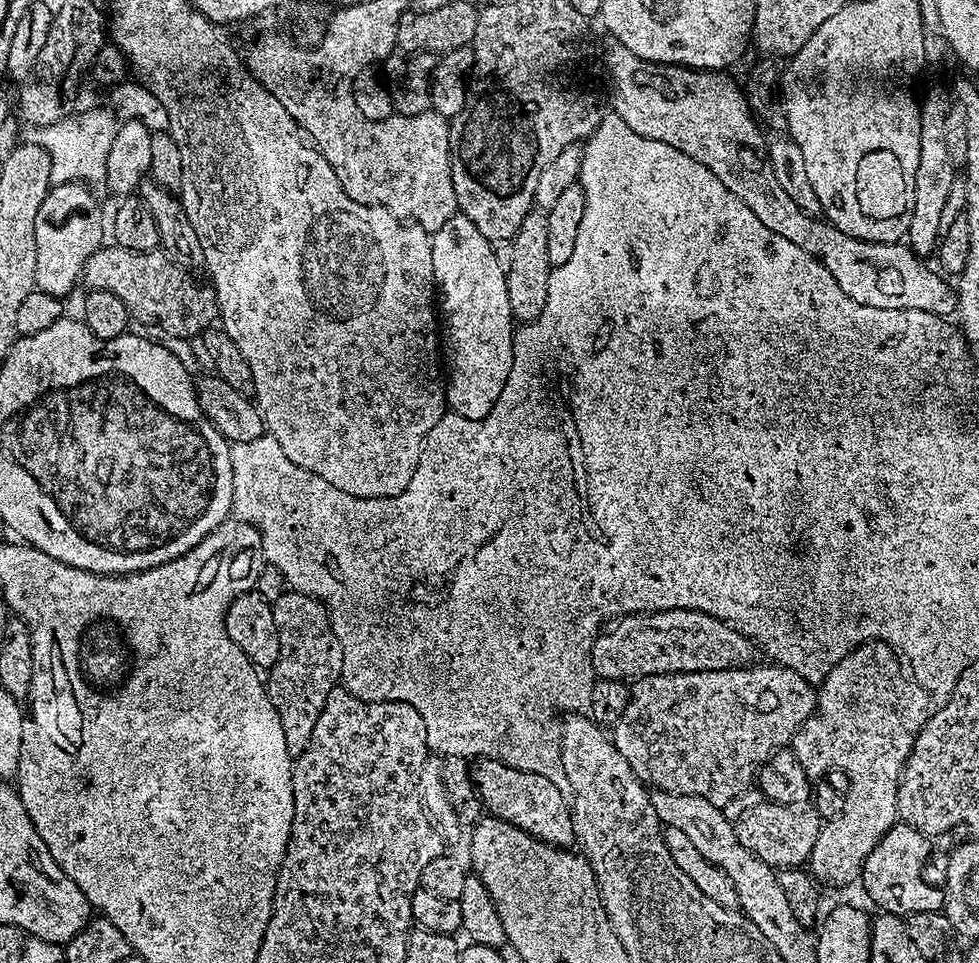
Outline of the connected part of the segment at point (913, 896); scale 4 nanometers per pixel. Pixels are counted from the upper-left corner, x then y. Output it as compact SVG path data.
M897 822L871 850L864 862L859 879L864 882L868 896L880 907L879 911L901 918L914 912L939 912L944 907L944 888L935 888L924 877L924 863L928 860L929 837L908 824Z

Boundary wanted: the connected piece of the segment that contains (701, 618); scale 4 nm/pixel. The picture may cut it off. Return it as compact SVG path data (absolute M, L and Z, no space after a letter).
M679 608L619 617L611 626L605 627L592 643L590 667L599 679L635 682L642 676L742 668L753 663L752 651L754 651L752 641L742 635L735 624L728 624L725 620L719 620L705 612Z

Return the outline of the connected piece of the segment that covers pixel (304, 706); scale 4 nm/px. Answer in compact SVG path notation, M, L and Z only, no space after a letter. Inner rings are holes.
M286 590L271 601L274 626L278 626L278 658L267 673L268 697L282 722L288 751L299 754L314 732L314 722L326 706L330 690L341 679L342 646L328 622L328 610L322 601L307 592Z

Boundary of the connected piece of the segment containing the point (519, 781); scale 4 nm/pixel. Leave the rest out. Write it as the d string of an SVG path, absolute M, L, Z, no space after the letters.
M480 758L471 765L471 777L479 800L491 815L526 830L526 834L537 836L548 844L555 844L558 848L568 848L571 840L577 839L569 797L558 790L554 782L542 778L542 774L530 774L511 768L501 760Z

